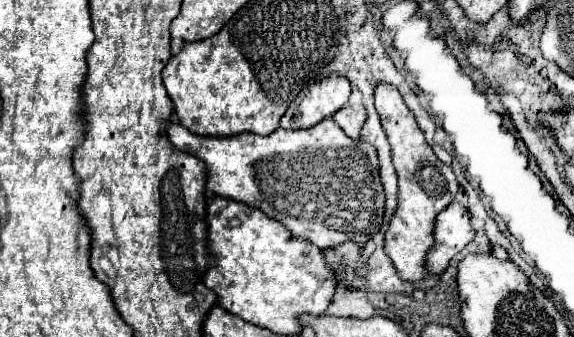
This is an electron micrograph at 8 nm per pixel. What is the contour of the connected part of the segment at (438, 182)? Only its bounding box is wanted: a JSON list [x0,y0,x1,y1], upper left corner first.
[374,82,458,282]

